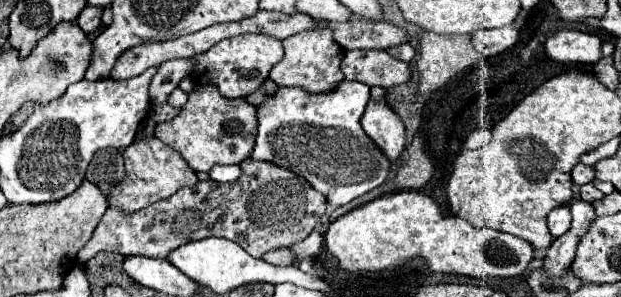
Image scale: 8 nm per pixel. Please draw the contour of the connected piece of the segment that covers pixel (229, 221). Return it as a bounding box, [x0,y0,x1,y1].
[78,157,326,263]

